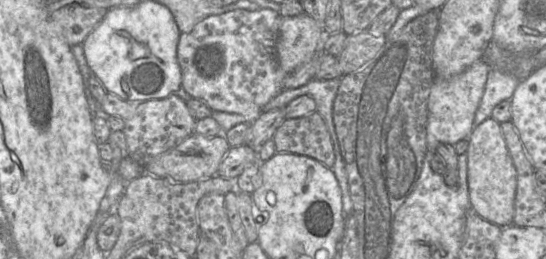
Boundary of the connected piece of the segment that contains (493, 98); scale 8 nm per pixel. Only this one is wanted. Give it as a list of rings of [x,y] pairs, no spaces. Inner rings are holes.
[[[489,69],[484,94],[476,111],[473,129],[491,117],[494,107],[504,100],[510,100],[520,81],[496,69]]]

